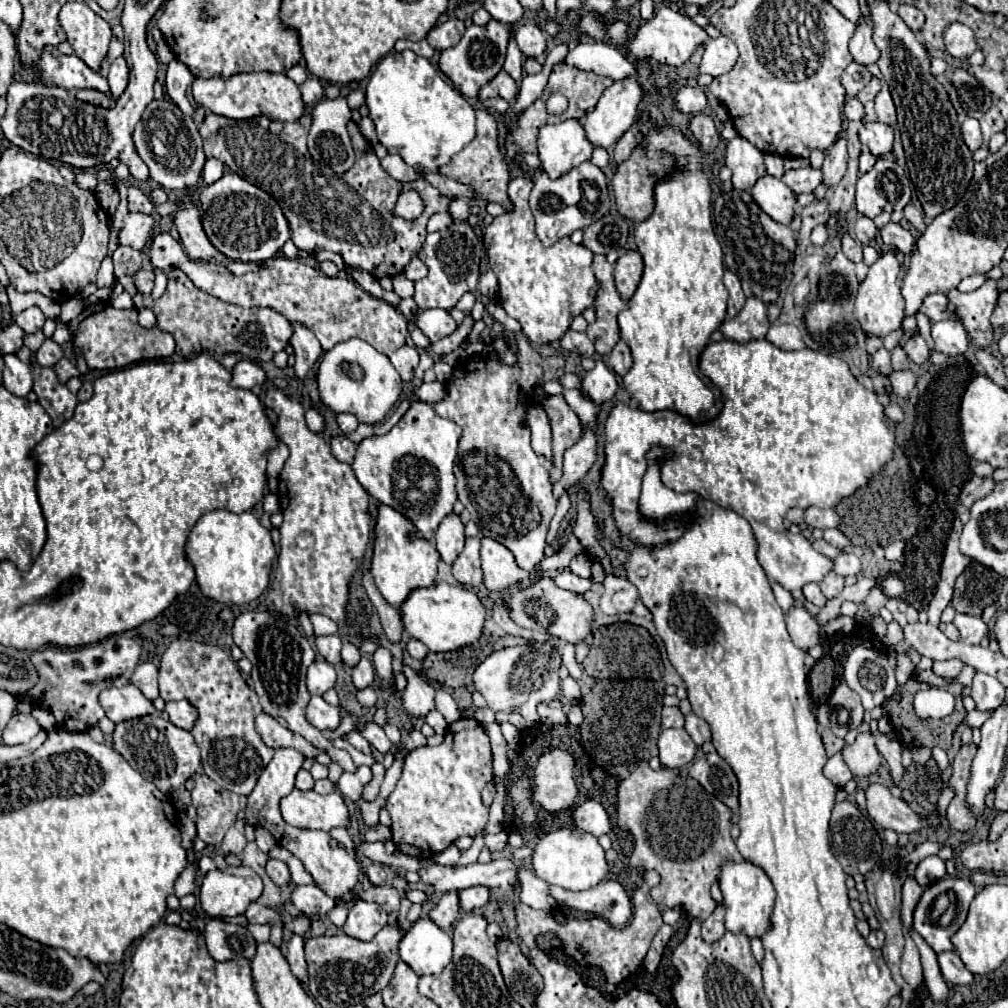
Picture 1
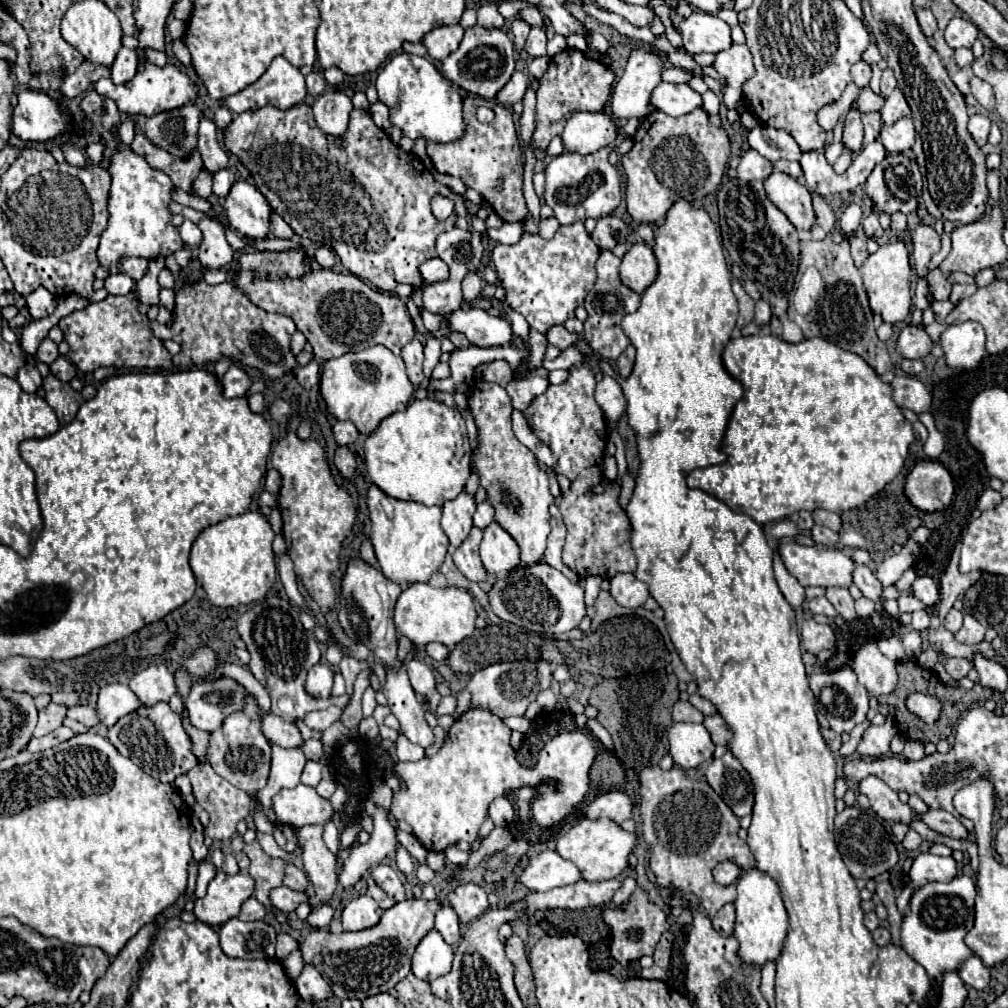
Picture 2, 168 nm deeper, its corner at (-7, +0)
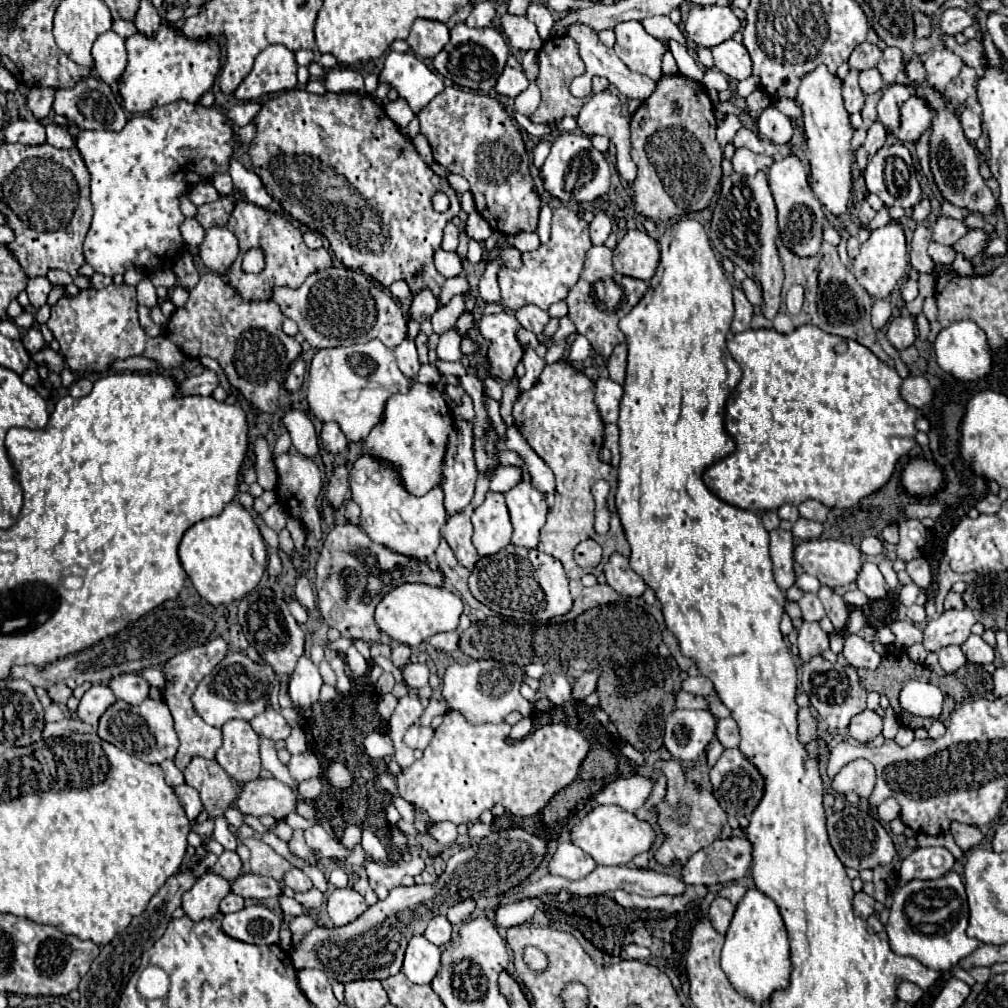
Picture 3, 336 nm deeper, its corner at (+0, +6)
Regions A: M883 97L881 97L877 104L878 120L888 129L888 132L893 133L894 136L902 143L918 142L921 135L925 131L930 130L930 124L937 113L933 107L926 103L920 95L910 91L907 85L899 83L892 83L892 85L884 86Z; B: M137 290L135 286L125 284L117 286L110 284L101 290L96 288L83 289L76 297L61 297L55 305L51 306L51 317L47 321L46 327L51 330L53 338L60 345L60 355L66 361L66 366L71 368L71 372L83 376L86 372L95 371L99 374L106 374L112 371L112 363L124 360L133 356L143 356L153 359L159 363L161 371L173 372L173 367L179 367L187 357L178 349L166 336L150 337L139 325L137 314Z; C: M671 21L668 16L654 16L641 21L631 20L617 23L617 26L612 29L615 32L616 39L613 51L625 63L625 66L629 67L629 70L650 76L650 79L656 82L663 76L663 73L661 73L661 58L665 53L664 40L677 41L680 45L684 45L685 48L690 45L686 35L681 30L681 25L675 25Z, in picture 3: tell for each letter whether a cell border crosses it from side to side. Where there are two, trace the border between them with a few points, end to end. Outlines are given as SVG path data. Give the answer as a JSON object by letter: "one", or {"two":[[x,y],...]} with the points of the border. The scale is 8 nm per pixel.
{"A":{"two":[[912,92],[899,106],[900,122],[893,133]]},"B":"one","C":{"two":[[641,21],[642,26],[650,34],[663,41]]}}

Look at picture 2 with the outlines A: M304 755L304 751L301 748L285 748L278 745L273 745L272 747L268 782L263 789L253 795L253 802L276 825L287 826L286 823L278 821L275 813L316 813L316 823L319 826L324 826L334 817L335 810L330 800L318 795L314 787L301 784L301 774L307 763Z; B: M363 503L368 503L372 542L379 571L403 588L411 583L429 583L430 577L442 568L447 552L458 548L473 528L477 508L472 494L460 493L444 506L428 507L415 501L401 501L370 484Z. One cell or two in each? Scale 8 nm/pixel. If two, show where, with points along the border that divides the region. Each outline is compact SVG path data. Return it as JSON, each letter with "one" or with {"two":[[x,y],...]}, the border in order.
{"A":{"two":[[300,784],[292,788],[282,788],[272,798],[272,811],[274,813]]},"B":{"two":[[441,507],[440,525],[447,537],[450,549]]}}

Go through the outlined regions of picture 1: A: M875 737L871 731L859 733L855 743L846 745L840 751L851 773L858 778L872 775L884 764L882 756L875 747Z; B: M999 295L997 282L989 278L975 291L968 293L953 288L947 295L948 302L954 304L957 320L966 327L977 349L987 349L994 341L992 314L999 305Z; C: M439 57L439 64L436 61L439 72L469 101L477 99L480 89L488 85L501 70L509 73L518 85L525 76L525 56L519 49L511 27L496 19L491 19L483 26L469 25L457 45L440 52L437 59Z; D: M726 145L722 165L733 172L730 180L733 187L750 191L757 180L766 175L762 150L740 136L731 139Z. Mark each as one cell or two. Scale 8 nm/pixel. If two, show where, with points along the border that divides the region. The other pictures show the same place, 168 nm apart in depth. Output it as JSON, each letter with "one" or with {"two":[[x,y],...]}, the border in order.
{"A":"one","B":"one","C":{"two":[[512,34],[506,47],[502,65],[503,69]]},"D":"one"}

